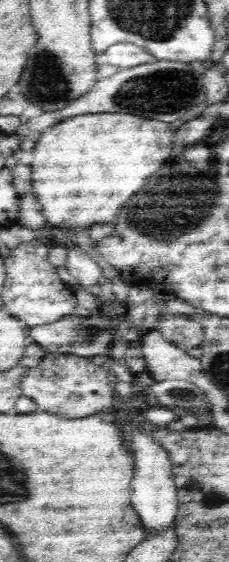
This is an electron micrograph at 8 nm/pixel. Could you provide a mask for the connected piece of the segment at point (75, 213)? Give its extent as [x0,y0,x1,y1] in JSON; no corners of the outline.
[32,113,174,229]

